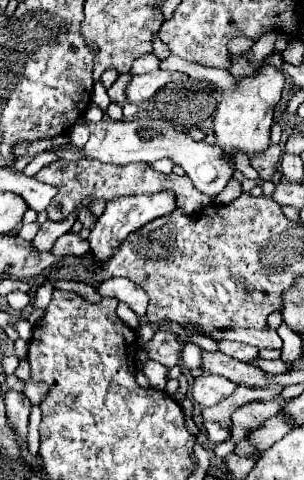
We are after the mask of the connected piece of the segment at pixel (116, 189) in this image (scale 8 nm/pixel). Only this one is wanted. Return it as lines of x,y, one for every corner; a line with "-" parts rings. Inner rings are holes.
84,158
80,162
64,162
56,160
48,166
44,166
36,176
36,180
52,184
58,188
58,194
50,202
50,220
66,220
70,214
76,214
76,218
84,224
84,228
92,230
96,226
96,216
92,214
92,204
94,202
110,202
120,196
136,196
136,194
156,194
170,190
176,194
176,206
186,214
192,216
194,212
202,212
202,208
210,206
212,198
204,196
200,190
194,188
192,180
188,176
178,176
178,174
162,174
150,168
150,164
138,162
138,164
126,164
126,166
116,166
116,164
102,164
100,160
90,160
-
82,200
90,200
88,206
78,208

